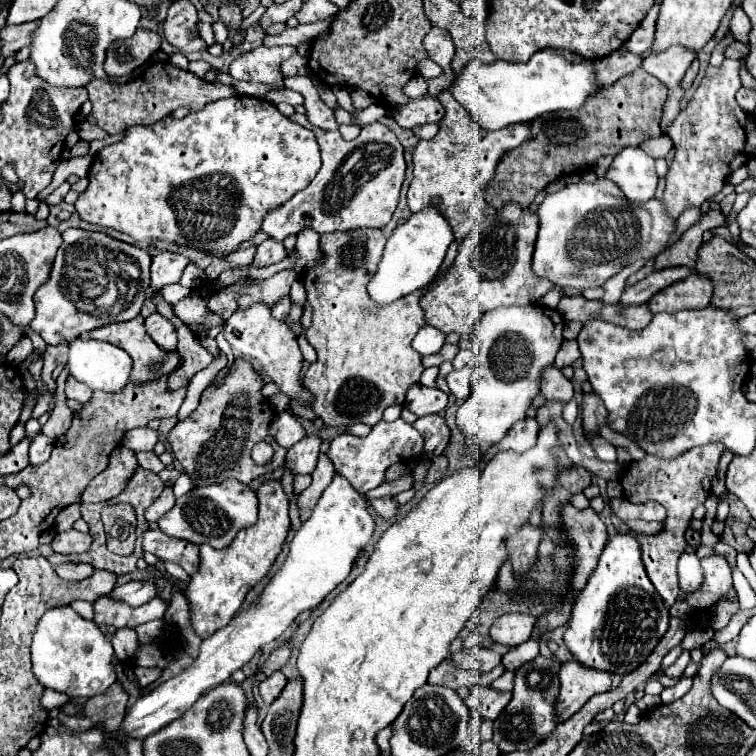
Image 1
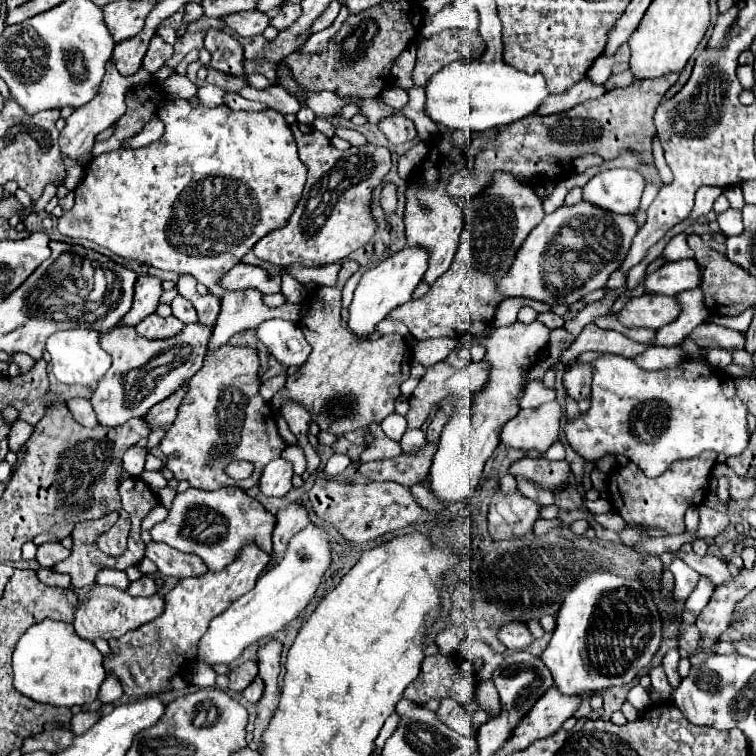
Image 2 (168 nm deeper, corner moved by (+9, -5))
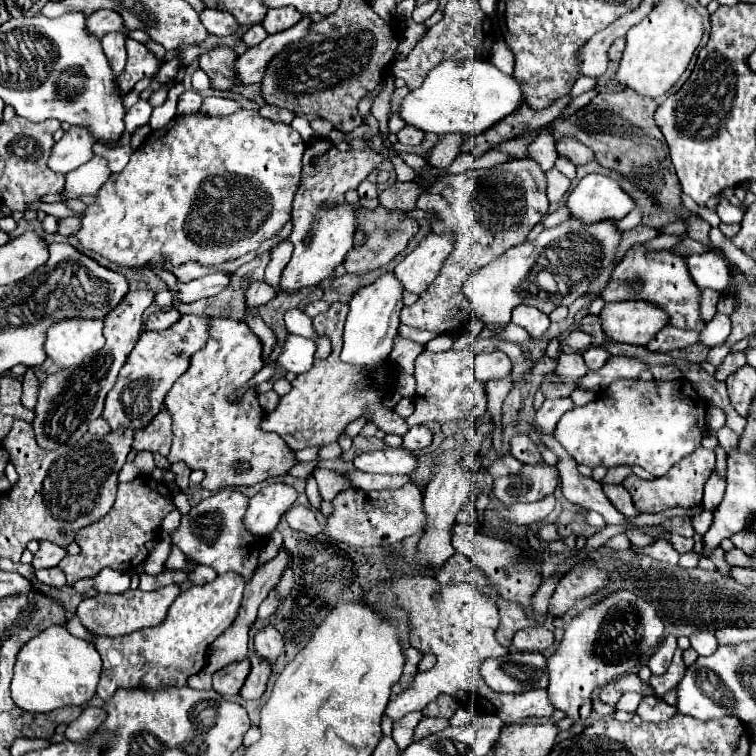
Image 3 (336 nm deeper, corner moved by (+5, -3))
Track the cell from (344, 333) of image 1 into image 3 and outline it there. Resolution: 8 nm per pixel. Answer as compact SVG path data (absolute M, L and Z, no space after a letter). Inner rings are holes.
M333 302L327 314L321 314L321 318L319 316L313 318L313 328L317 336L331 340L331 354L323 360L315 360L311 370L299 374L291 382L291 392L281 396L275 412L269 412L263 418L261 424L263 430L279 434L293 450L335 442L345 430L345 426L355 422L361 416L375 422L377 428L387 434L395 432L403 436L409 430L405 420L393 410L385 408L383 404L385 396L393 392L395 364L383 362L371 370L371 368L359 368L355 364L347 364L339 360L339 352L343 348L343 326L345 326L347 312L349 312L347 304Z

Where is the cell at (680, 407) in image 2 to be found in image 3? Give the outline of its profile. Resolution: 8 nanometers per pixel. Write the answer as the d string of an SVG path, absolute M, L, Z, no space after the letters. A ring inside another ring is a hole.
M617 378L607 390L603 396L595 398L593 402L585 404L585 406L575 406L571 412L565 412L555 428L555 438L565 446L565 450L577 460L577 464L583 464L583 466L589 466L589 468L595 468L595 466L605 466L605 468L611 468L611 466L619 466L619 464L627 464L627 466L641 466L645 468L647 472L651 472L655 478L657 476L665 476L669 472L669 468L673 464L677 464L679 460L683 460L685 456L689 456L691 452L695 452L699 446L701 446L701 440L703 436L707 434L707 404L705 400L691 388L691 382L685 380L685 378L677 378L677 380L649 380L649 382L643 382L641 378Z

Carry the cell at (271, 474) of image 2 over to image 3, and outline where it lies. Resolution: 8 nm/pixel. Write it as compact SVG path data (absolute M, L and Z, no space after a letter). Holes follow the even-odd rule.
M285 482L267 484L259 490L251 502L245 516L245 526L255 536L267 536L275 530L279 518L297 500L297 490Z

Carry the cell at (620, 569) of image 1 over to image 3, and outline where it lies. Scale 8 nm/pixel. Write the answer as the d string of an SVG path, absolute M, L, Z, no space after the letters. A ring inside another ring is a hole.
M617 590L585 608L565 628L555 652L547 658L549 700L555 708L565 710L569 718L583 720L589 716L589 698L595 688L603 688L627 674L637 674L647 656L665 638L665 626L655 608L637 598L631 590Z

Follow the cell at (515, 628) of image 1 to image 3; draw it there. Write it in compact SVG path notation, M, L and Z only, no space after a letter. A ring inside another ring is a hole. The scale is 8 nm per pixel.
M545 626L523 628L513 636L513 646L525 652L541 652L553 644L553 632Z

